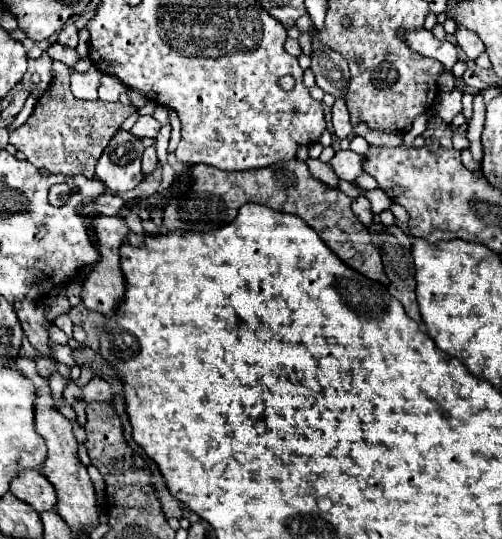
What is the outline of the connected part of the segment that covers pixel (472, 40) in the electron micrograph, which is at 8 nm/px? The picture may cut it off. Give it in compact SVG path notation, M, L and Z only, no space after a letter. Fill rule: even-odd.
M459 27L457 29L455 39L457 39L459 47L463 49L463 53L467 55L467 59L471 59L471 61L475 61L485 51L485 45L479 39L479 35L473 33L473 31L469 31L469 29L465 29L465 27Z

